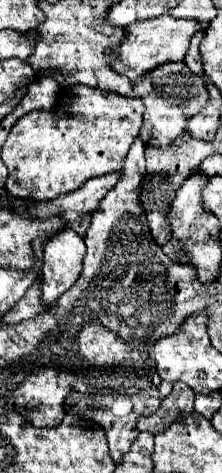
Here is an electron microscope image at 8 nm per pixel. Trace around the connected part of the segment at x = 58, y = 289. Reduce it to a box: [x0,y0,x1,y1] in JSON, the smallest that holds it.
[41,228,87,308]

